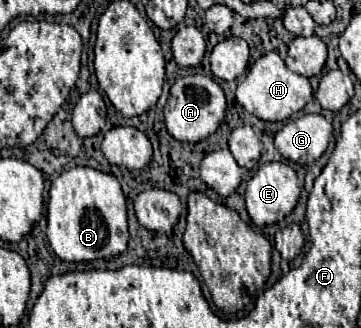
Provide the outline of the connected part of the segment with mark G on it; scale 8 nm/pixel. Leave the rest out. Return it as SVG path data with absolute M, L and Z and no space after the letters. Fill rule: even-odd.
M307 113L287 121L275 133L275 147L285 159L309 165L323 155L331 135L333 127L323 115Z

